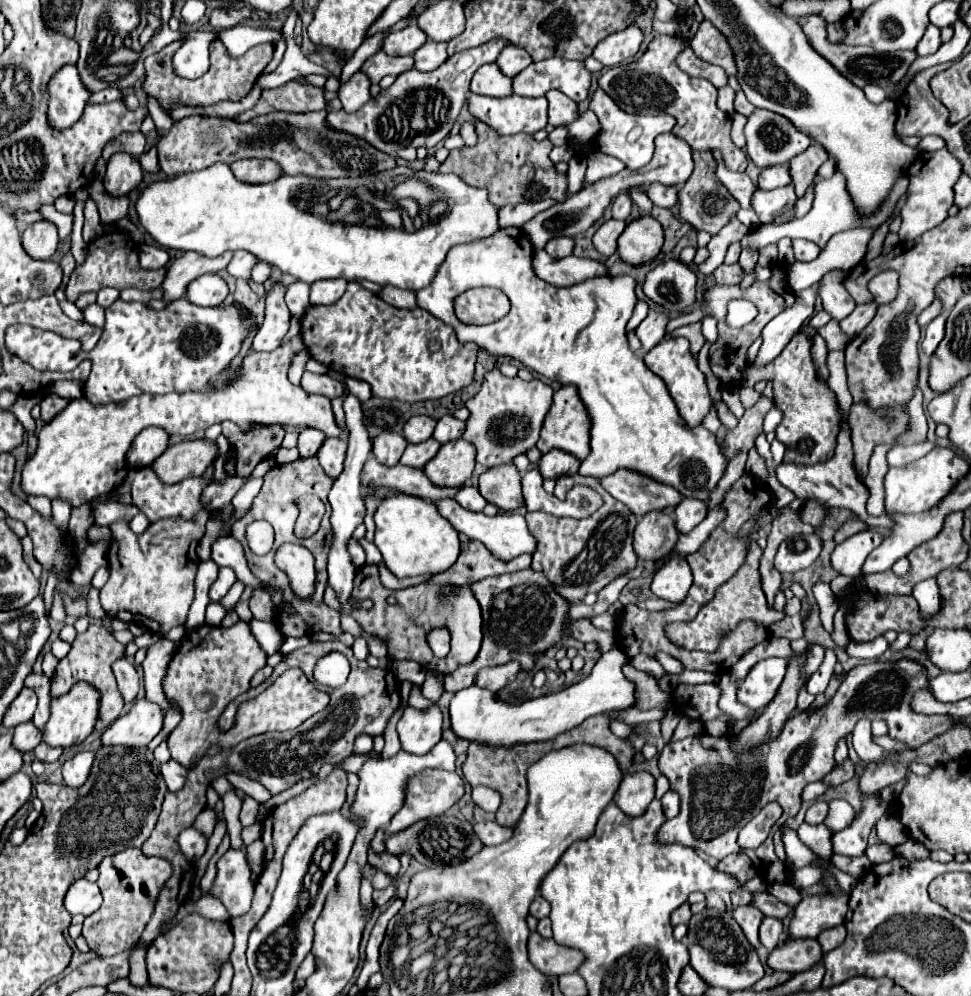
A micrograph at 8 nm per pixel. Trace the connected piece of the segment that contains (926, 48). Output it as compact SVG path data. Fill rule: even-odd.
M928 24L926 34L922 36L920 44L916 46L916 52L918 52L918 56L928 56L928 54L934 54L940 48L940 44L942 44L940 28Z

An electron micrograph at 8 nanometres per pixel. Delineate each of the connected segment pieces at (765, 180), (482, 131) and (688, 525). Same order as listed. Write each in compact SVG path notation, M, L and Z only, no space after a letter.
M786 164L770 166L760 172L758 188L762 188L762 190L774 190L774 188L780 188L786 184L790 184L790 168Z
M476 122L476 132L478 144L472 148L464 146L462 150L452 150L446 162L438 168L440 174L456 174L468 186L488 190L488 198L496 208L544 198L552 198L554 202L568 200L568 180L566 174L556 172L554 162L548 158L548 152L552 150L548 138L542 142L536 142L530 134L502 138L482 122Z
M684 498L676 506L676 528L682 534L688 534L692 528L696 528L706 516L706 502L698 498Z

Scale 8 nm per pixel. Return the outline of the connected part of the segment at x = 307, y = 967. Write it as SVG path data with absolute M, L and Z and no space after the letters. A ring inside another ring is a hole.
M308 954L308 956L306 956L306 960L302 962L302 966L298 968L296 978L308 978L314 970L316 970L316 958L314 958L312 954Z

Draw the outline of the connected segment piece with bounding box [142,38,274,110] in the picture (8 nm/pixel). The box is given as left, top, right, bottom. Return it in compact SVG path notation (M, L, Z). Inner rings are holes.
M216 38L210 44L210 68L208 68L208 72L204 76L196 78L196 80L188 80L188 78L180 78L172 70L172 56L176 52L174 46L176 46L176 42L166 46L158 54L148 56L146 78L144 78L144 84L142 84L144 94L156 96L164 110L168 110L170 104L174 104L174 102L186 104L186 106L210 106L210 104L216 104L216 102L222 102L222 100L230 100L230 102L242 100L252 90L252 84L258 78L258 70L266 68L266 64L272 60L272 52L274 52L274 44L264 42L264 44L252 46L244 56L232 58L228 54L226 46Z

